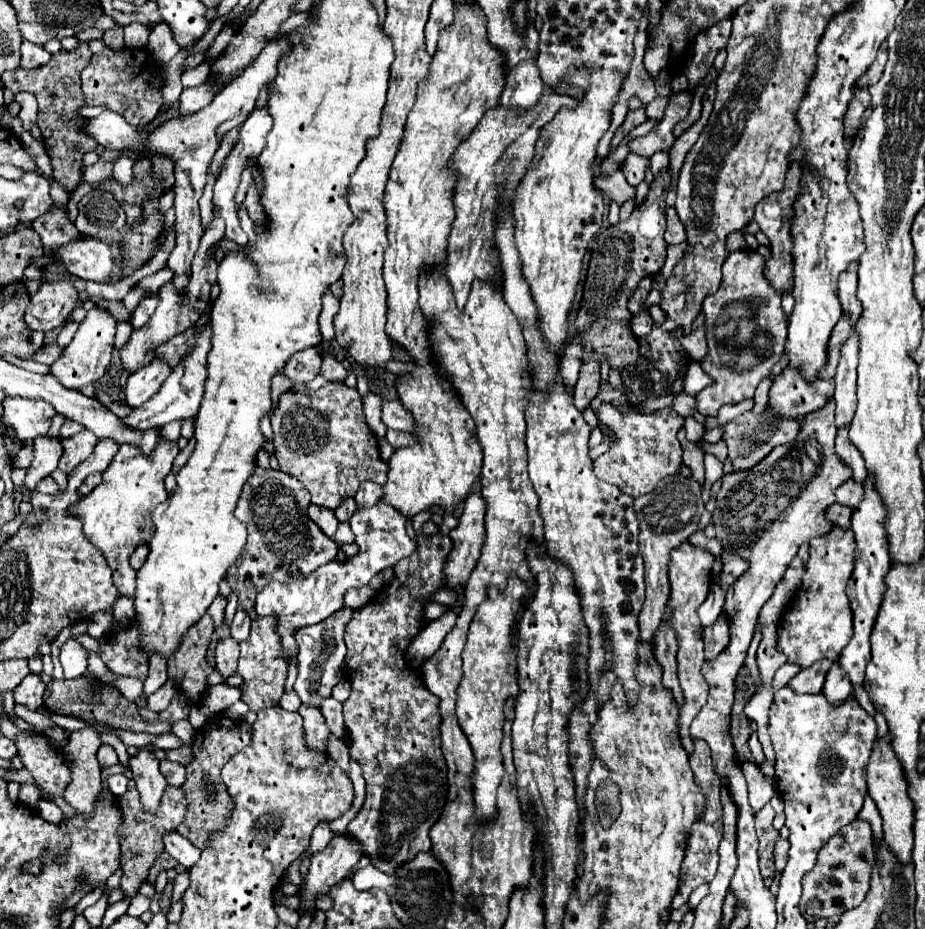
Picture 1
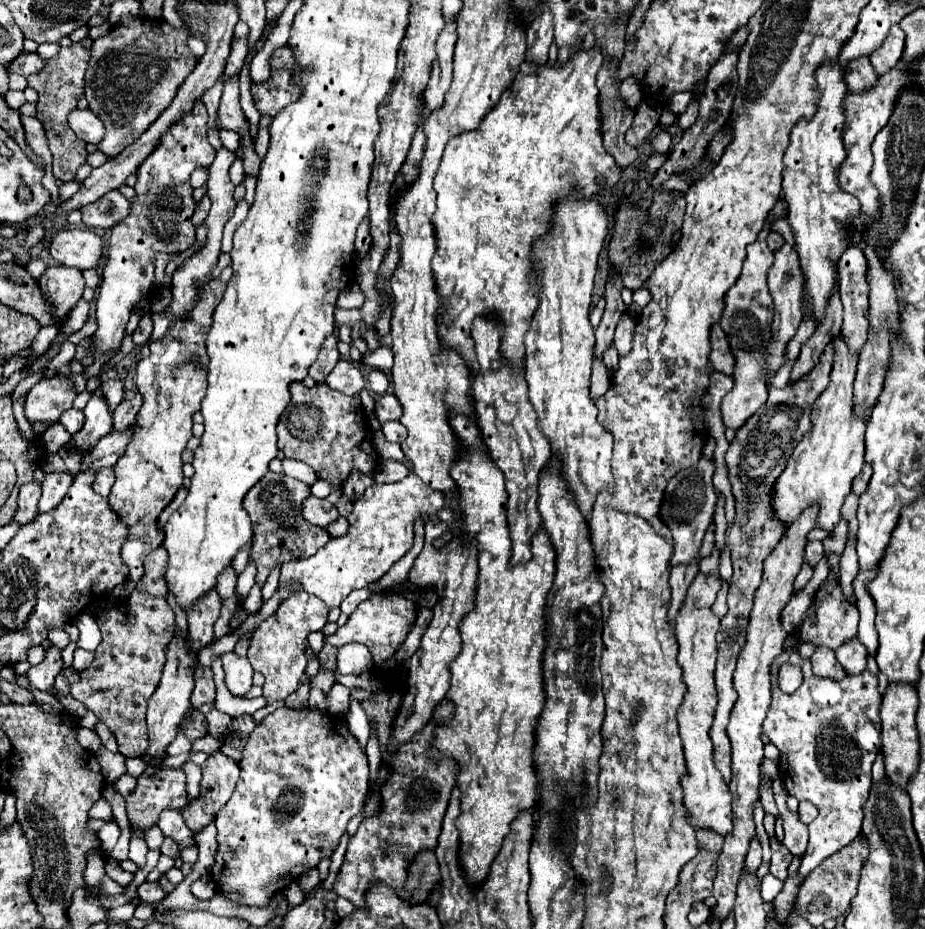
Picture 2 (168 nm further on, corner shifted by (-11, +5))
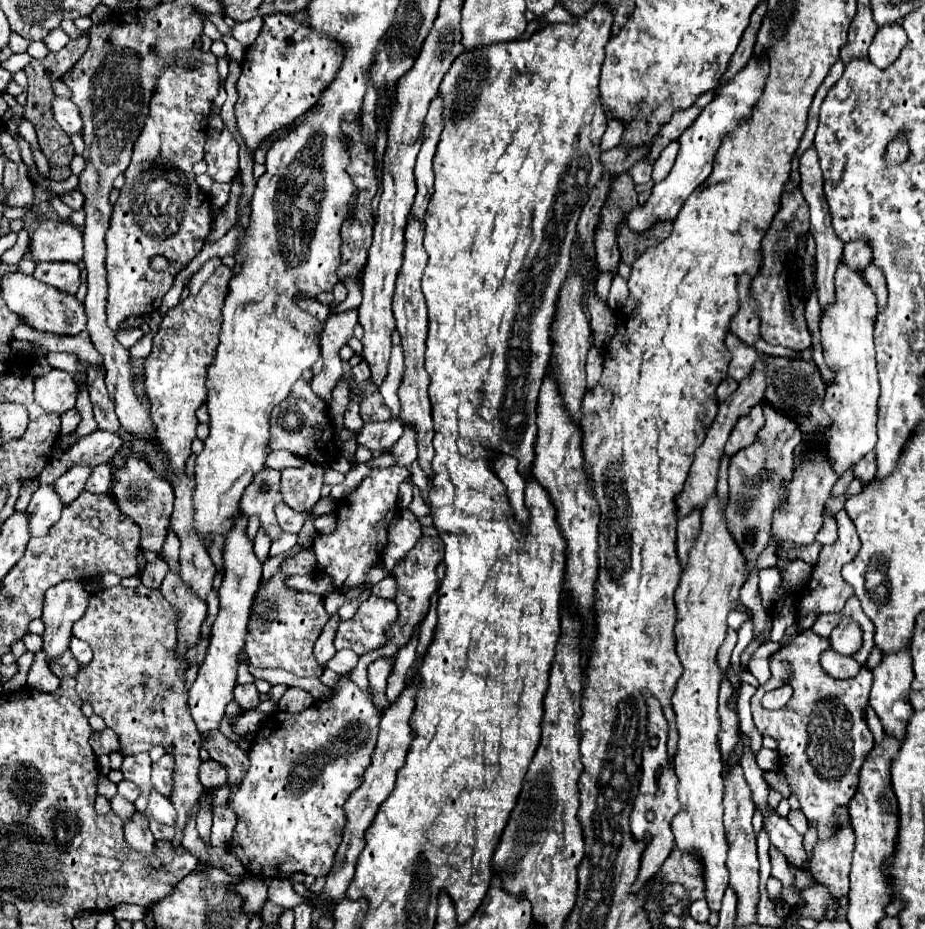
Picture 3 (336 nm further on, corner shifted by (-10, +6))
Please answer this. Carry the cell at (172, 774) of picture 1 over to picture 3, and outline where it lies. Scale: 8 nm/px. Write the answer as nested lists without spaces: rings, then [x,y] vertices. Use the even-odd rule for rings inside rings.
[[[195,805],[193,807],[193,811],[191,811],[191,817],[189,817],[189,821],[187,821],[187,825],[185,825],[185,831],[183,831],[183,847],[187,847],[187,851],[189,853],[195,853],[195,855],[201,855],[203,853],[203,849],[207,847],[201,839],[199,839],[199,833],[195,831],[195,815],[197,815],[197,809],[199,809],[199,805]]]

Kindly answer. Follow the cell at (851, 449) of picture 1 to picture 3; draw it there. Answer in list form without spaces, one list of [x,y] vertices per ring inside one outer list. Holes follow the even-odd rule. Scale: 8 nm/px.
[[[871,263],[871,267],[865,267],[865,279],[867,279],[869,287],[875,291],[877,299],[879,299],[877,307],[883,309],[885,303],[887,303],[887,287],[885,287],[885,275],[883,275],[883,271],[879,271],[875,267],[875,263]]]

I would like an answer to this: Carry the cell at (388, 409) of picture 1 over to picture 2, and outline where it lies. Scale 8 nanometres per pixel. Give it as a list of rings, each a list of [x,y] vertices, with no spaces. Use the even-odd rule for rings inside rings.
[[[384,394],[382,398],[376,398],[374,412],[380,422],[388,422],[388,420],[400,420],[402,408],[400,408],[400,402],[396,400],[394,394]]]

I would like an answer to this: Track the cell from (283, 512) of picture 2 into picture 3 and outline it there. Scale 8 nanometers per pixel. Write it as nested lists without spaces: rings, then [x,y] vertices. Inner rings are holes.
[[[263,469],[259,471],[259,475],[255,475],[255,479],[251,481],[251,485],[245,489],[243,497],[241,497],[241,509],[247,515],[259,515],[261,517],[261,527],[273,537],[277,539],[281,535],[281,529],[275,521],[275,505],[281,501],[281,491],[279,491],[279,471],[273,469]]]

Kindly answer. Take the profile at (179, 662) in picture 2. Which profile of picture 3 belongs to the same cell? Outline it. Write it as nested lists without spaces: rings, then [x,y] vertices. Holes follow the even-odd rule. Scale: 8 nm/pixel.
[[[167,573],[161,585],[163,597],[175,605],[181,611],[177,631],[179,631],[179,653],[185,653],[189,647],[193,647],[199,641],[201,623],[207,617],[207,603],[187,587],[179,579],[179,573]]]

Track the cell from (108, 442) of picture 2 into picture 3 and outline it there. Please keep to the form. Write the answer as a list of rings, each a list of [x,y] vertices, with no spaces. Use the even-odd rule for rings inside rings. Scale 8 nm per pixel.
[[[73,465],[65,475],[61,475],[53,487],[55,493],[59,495],[63,505],[69,505],[73,499],[77,499],[85,487],[87,477],[91,475],[91,467],[81,467],[81,465]]]

